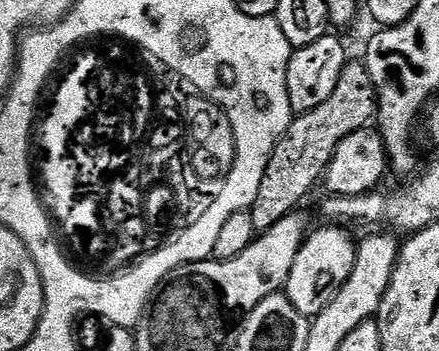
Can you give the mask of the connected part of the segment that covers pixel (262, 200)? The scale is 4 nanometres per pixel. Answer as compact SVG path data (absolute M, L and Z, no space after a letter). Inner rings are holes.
M348 61L329 100L313 108L313 112L292 117L289 128L273 148L265 176L261 180L261 188L249 211L253 216L255 231L273 228L277 220L285 220L285 216L296 213L302 207L299 205L306 200L307 193L318 182L320 185L326 175L329 160L333 160L333 152L337 152L337 144L341 144L341 140L353 132L368 129L376 114L375 89L366 65L362 61Z

